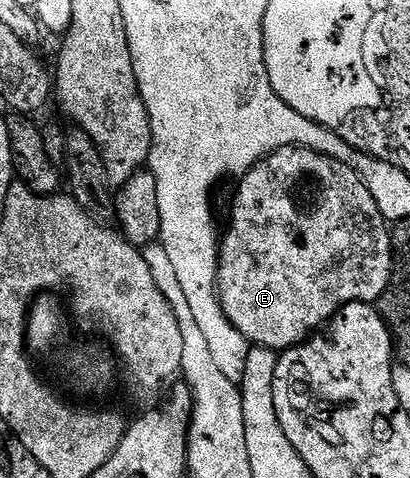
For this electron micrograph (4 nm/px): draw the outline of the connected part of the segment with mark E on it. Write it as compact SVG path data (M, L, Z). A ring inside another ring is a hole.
M289 145L277 149L271 157L265 157L237 182L238 190L234 193L234 206L230 209L230 226L224 229L220 237L218 250L218 298L224 307L224 313L236 331L244 335L244 339L251 346L260 349L285 351L294 343L305 341L307 329L314 328L318 321L322 321L327 314L334 311L335 306L343 301L353 300L356 297L372 298L375 294L384 292L388 287L391 275L394 274L394 248L390 238L391 226L387 218L382 216L376 199L372 199L372 191L362 181L362 176L344 163L332 159L323 153L311 149L302 149L298 145Z

